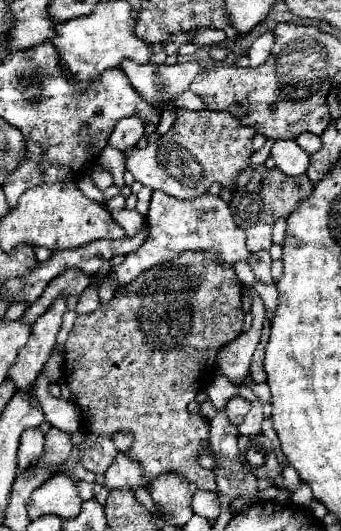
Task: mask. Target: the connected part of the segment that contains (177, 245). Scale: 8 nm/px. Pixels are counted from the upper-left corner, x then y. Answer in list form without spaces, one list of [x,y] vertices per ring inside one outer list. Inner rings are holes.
[[[153,190],[145,222],[149,228],[149,236],[145,238],[145,242],[133,254],[129,254],[123,264],[113,266],[107,274],[109,278],[115,280],[117,290],[127,288],[145,270],[149,270],[157,264],[169,262],[185,250],[209,252],[215,258],[219,258],[223,262],[223,266],[231,266],[231,268],[237,262],[247,260],[251,256],[251,252],[245,246],[245,234],[239,232],[229,206],[219,196],[205,194],[195,200],[177,200],[177,198],[163,194],[161,190]]]

